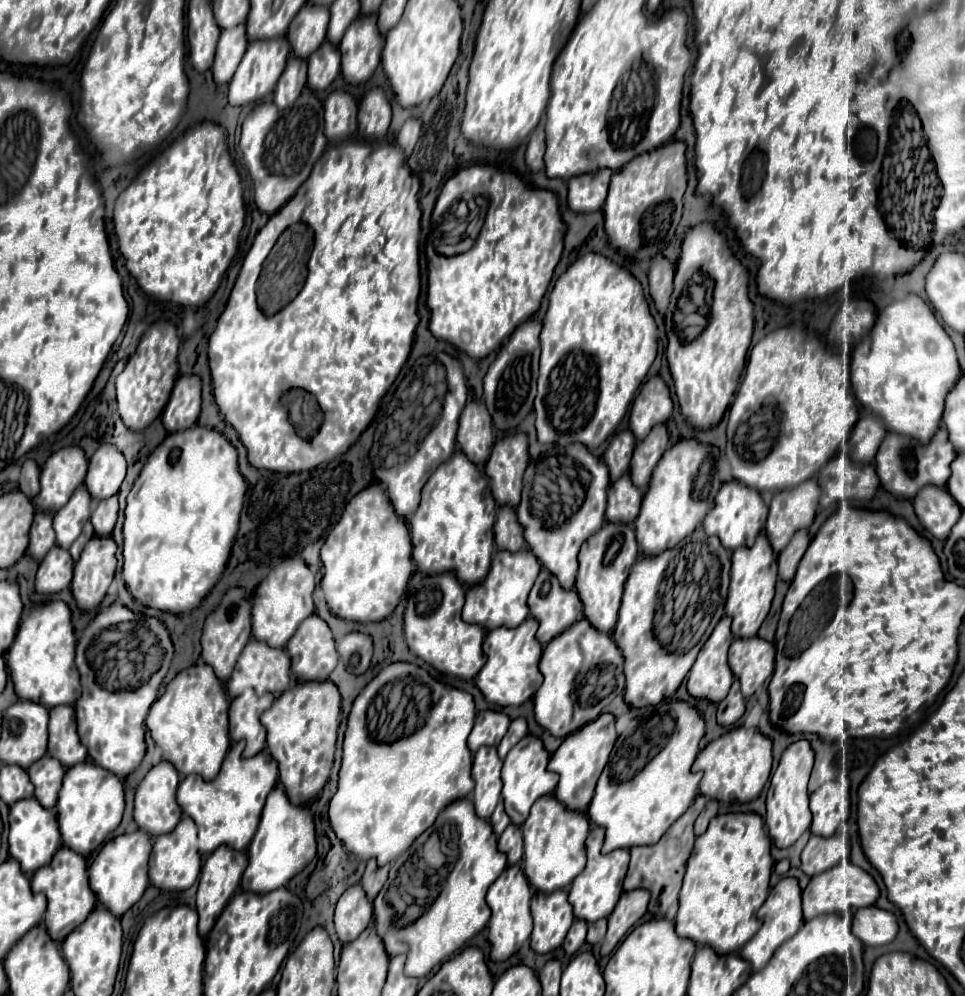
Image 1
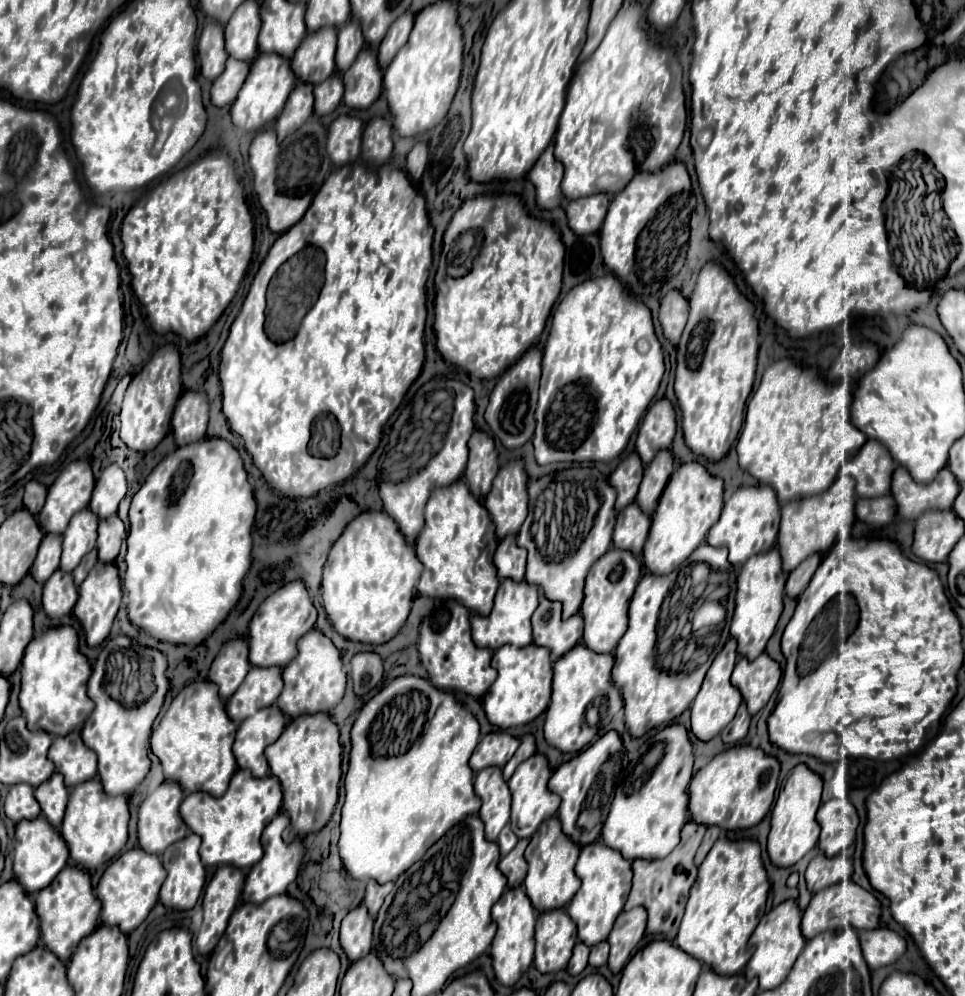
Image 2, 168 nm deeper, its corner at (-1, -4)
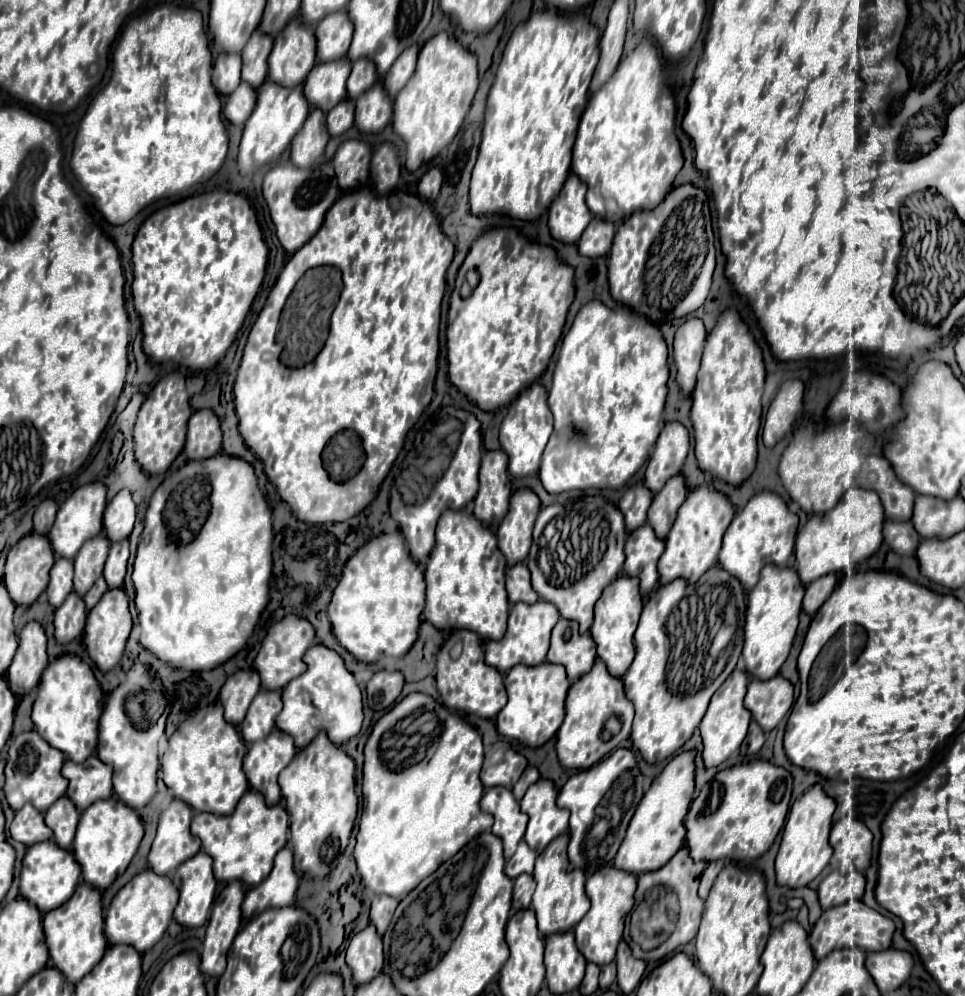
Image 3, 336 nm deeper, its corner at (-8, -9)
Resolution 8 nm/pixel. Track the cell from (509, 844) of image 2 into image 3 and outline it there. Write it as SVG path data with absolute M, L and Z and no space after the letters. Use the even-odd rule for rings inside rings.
M521 840L519 846L517 846L517 852L505 864L505 874L509 878L517 878L517 874L523 874L523 872L531 874L535 858L537 858L537 852L533 848L529 848L525 844L525 840Z

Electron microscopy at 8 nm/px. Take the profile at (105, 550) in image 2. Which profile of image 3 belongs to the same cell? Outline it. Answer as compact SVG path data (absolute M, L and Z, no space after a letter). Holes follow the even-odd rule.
M129 540L113 542L109 556L107 556L107 562L105 562L105 570L103 570L103 576L109 584L109 588L123 586L123 578L125 578L125 570L127 570L127 558L129 558Z

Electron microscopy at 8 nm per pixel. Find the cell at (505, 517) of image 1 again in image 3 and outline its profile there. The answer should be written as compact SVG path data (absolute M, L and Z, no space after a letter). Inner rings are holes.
M517 562L507 568L505 584L507 584L507 592L509 592L511 602L533 604L539 598L531 586L531 574L529 574L529 568L525 562Z

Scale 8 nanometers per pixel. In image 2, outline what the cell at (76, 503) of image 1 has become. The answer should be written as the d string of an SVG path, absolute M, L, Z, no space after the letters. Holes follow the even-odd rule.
M84 509L82 513L74 515L66 533L64 533L64 551L60 569L66 569L66 573L72 573L86 553L90 553L96 547L96 531L98 531L98 517Z

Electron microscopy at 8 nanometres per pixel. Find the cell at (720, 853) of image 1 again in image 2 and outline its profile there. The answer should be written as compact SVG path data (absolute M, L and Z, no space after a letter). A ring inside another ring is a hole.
M718 839L698 869L696 885L690 891L686 915L676 943L682 951L702 961L718 975L740 973L752 957L750 935L764 915L770 883L760 859L756 841Z

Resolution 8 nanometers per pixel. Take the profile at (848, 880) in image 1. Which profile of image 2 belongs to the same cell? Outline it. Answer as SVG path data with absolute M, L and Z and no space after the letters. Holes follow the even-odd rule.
M844 879L832 887L818 891L812 897L808 909L802 915L802 935L806 939L812 939L826 929L838 929L838 927L846 927L846 925L850 925L858 931L876 929L880 925L880 915L882 915L882 909L880 909L880 903L876 901L876 897L870 891L856 885L854 881Z

